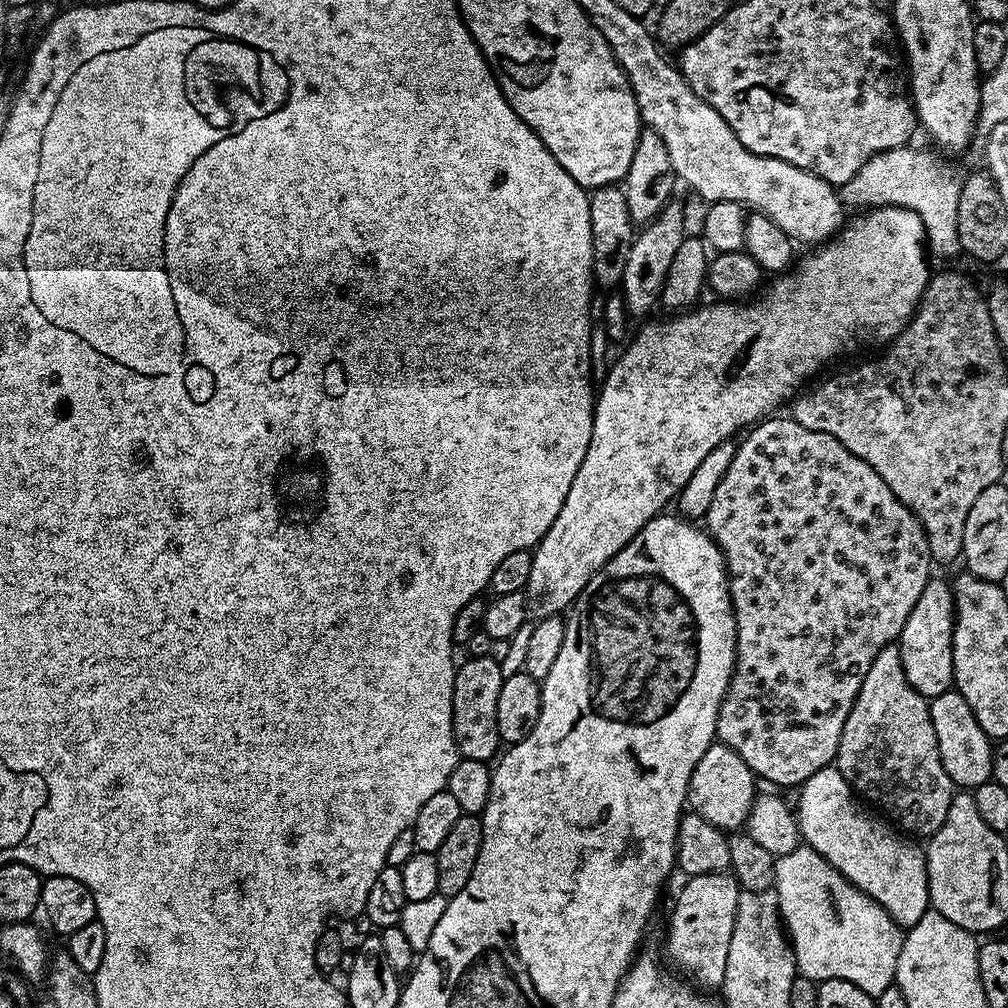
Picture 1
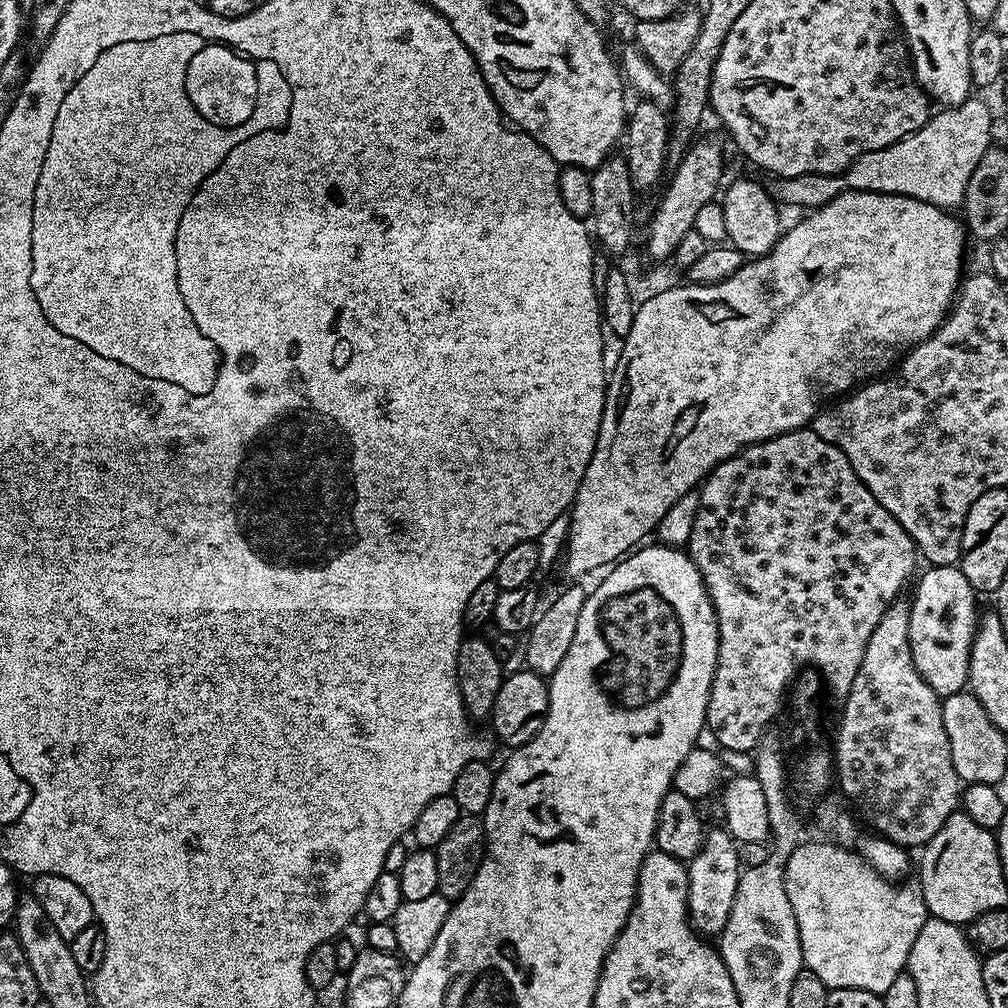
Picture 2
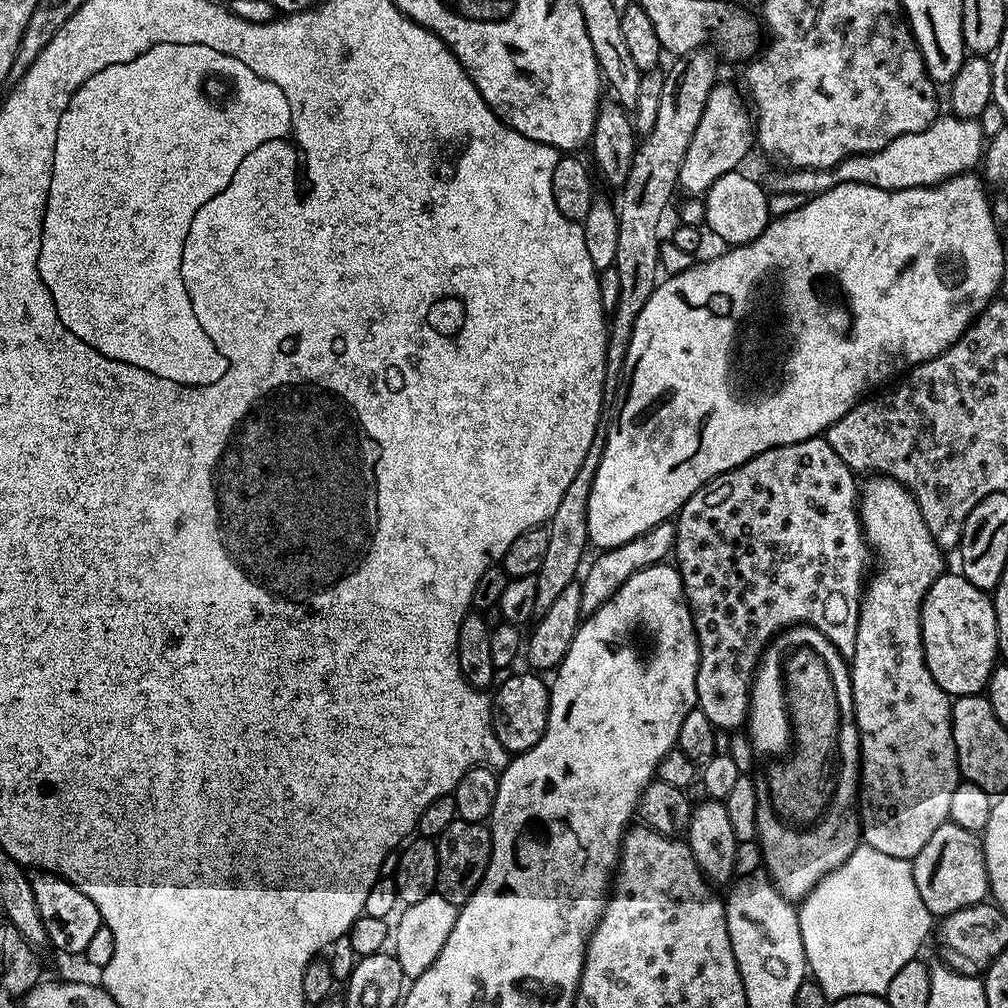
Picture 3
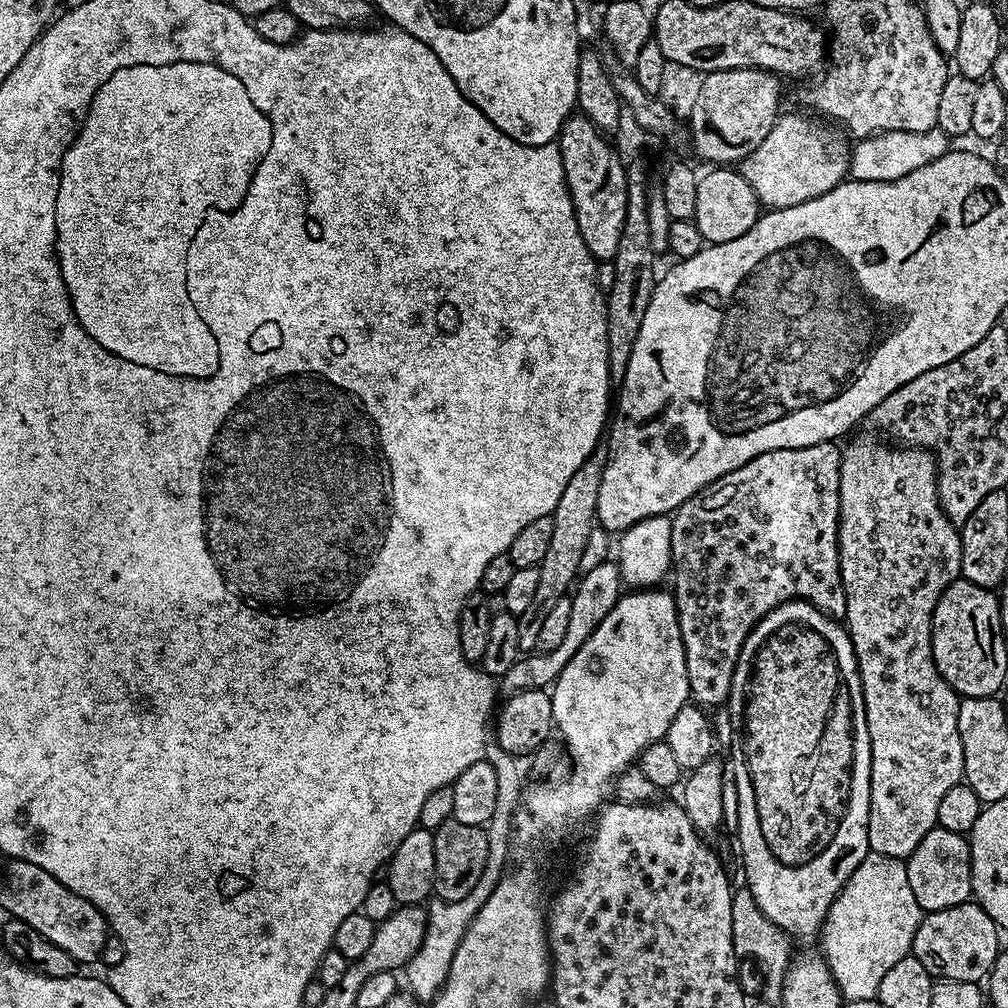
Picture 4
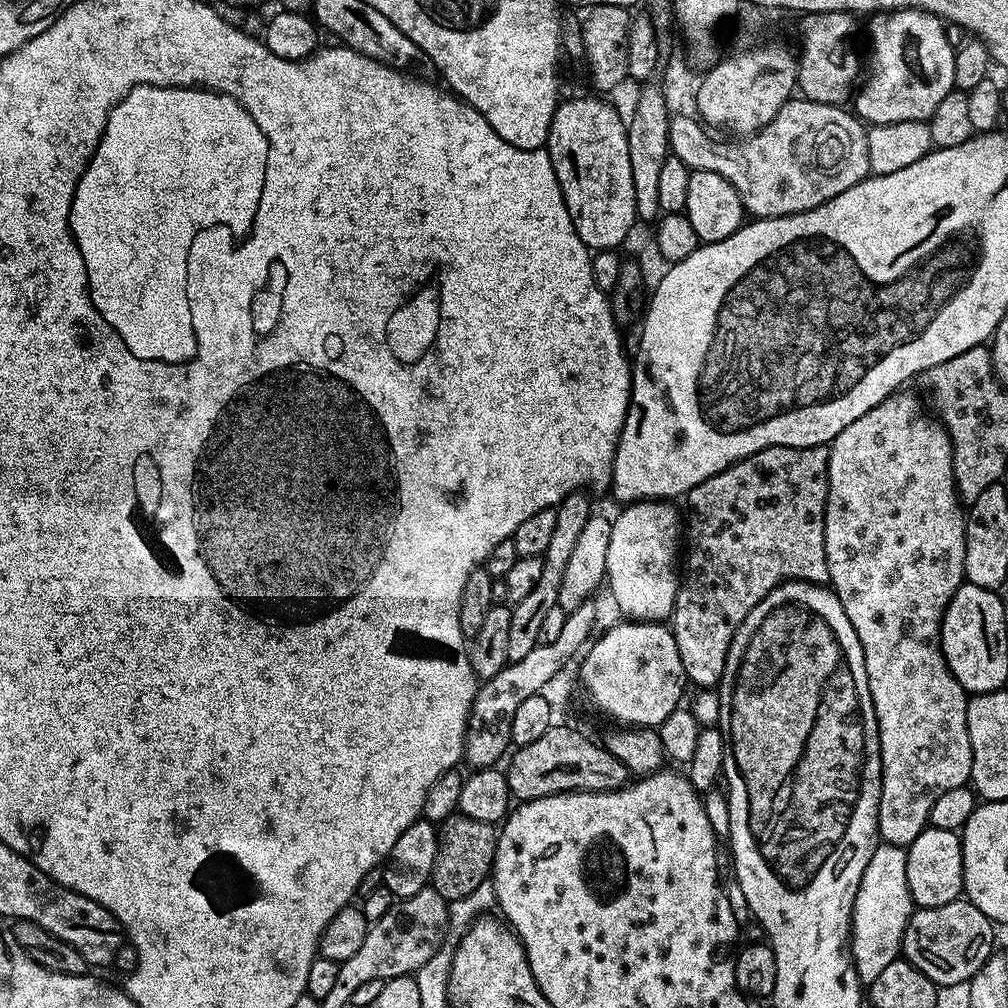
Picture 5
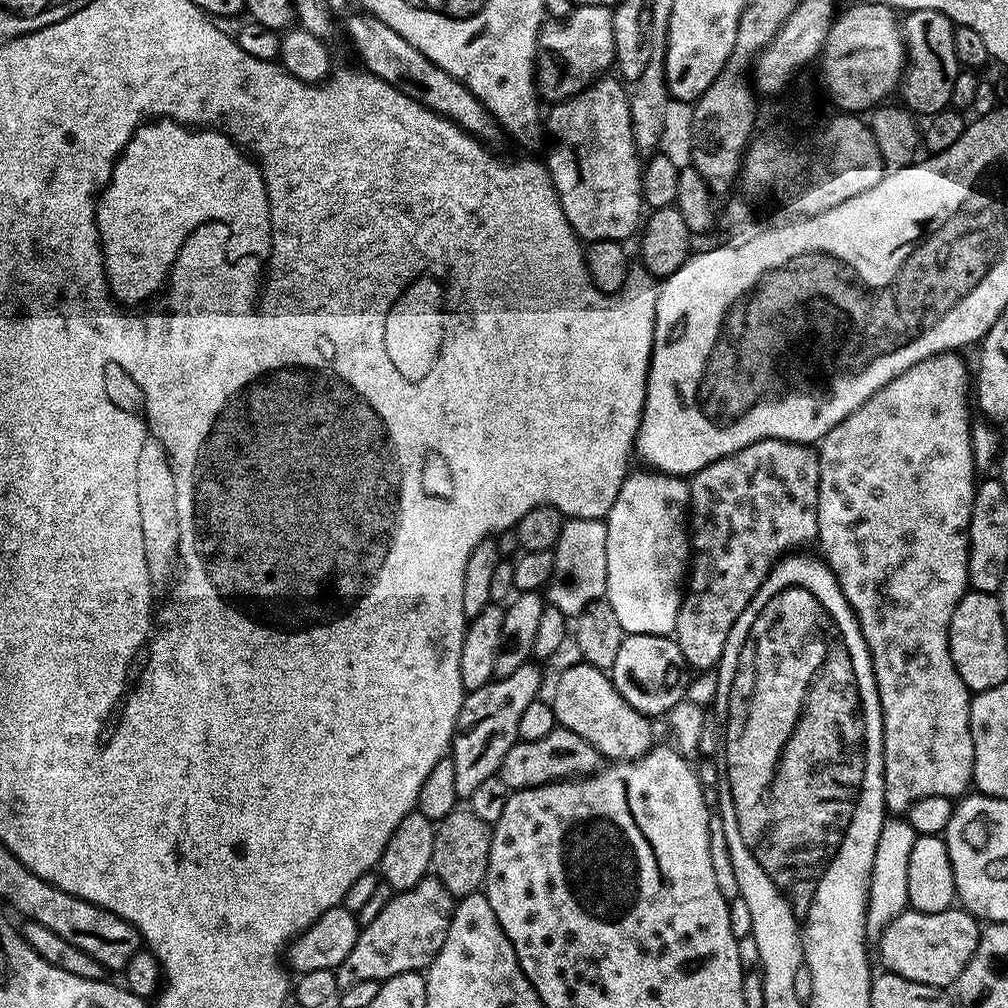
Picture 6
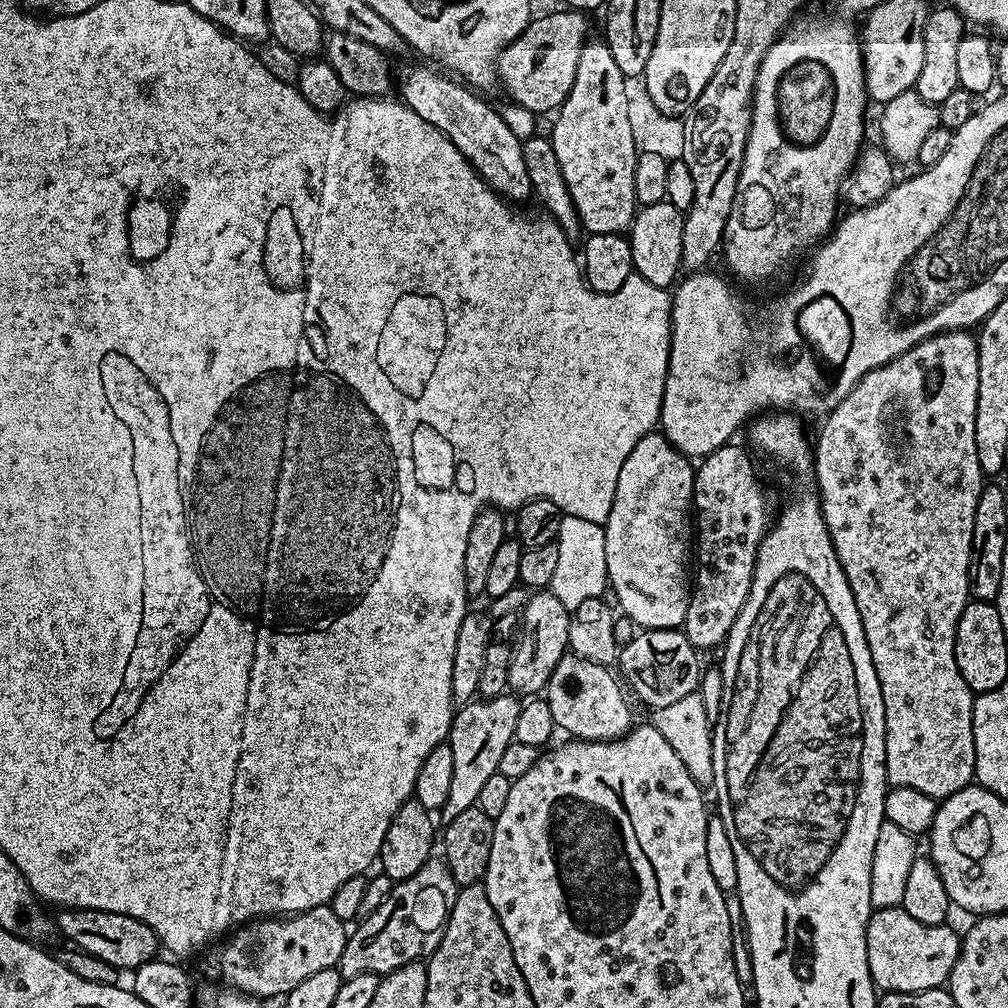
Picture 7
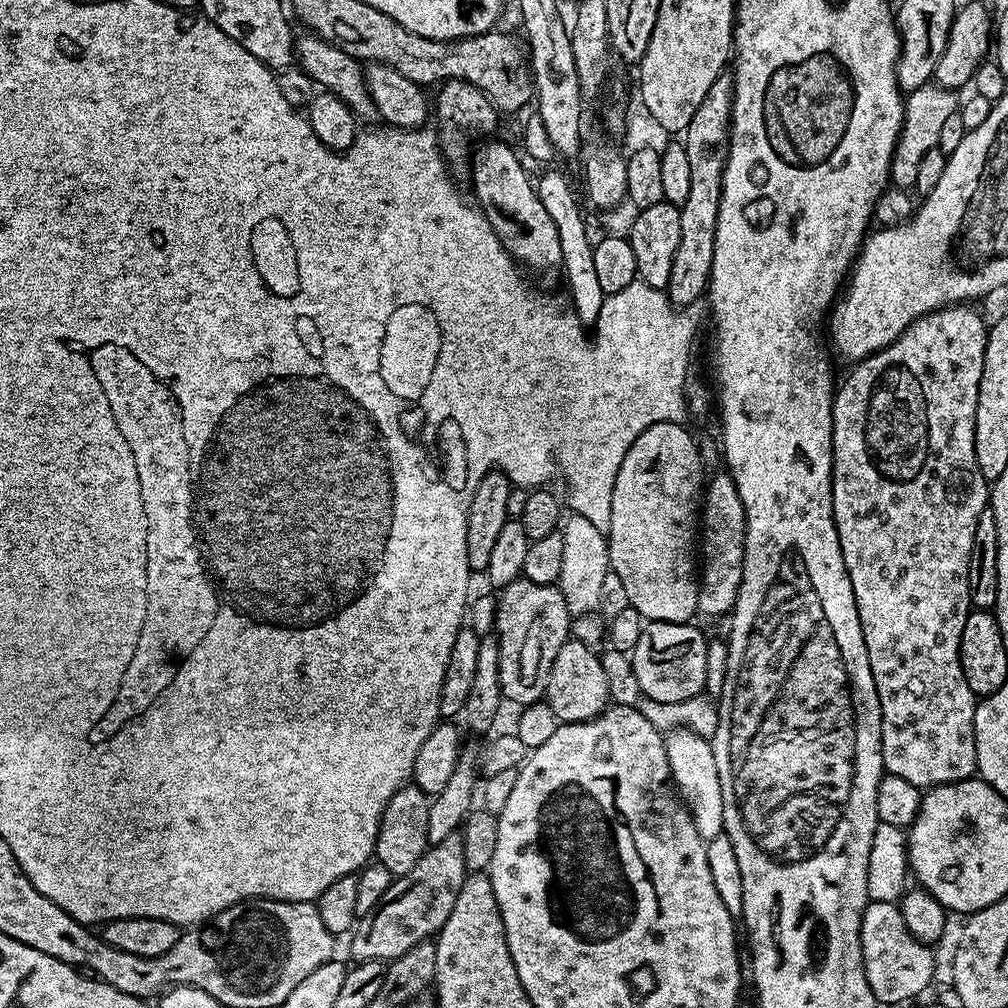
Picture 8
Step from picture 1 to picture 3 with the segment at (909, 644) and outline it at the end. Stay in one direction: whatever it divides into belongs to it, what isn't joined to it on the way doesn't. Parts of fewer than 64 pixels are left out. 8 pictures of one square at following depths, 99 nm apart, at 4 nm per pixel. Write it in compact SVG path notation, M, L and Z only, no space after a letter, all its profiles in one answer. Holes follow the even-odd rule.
M945 574L939 576L930 586L922 602L920 621L922 622L922 646L926 666L950 698L957 696L978 696L987 689L988 679L992 677L993 668L998 664L998 634L996 633L996 615L991 595L985 589L974 586L962 574Z

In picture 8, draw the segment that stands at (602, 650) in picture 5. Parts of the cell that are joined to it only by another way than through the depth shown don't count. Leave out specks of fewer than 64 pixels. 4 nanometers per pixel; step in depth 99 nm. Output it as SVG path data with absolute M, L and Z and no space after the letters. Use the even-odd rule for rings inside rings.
M661 620L643 625L630 659L636 684L645 697L662 703L678 703L704 692L709 637L703 636L694 625L692 622L667 624Z

